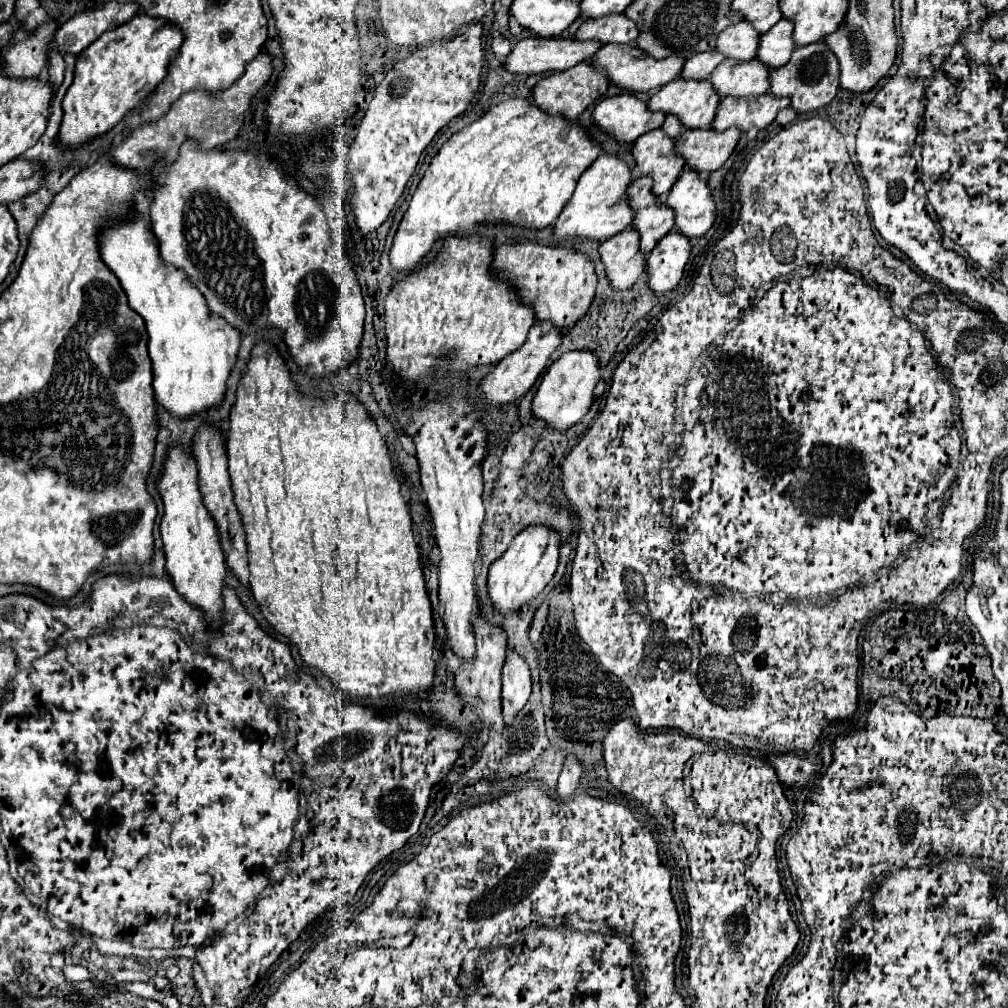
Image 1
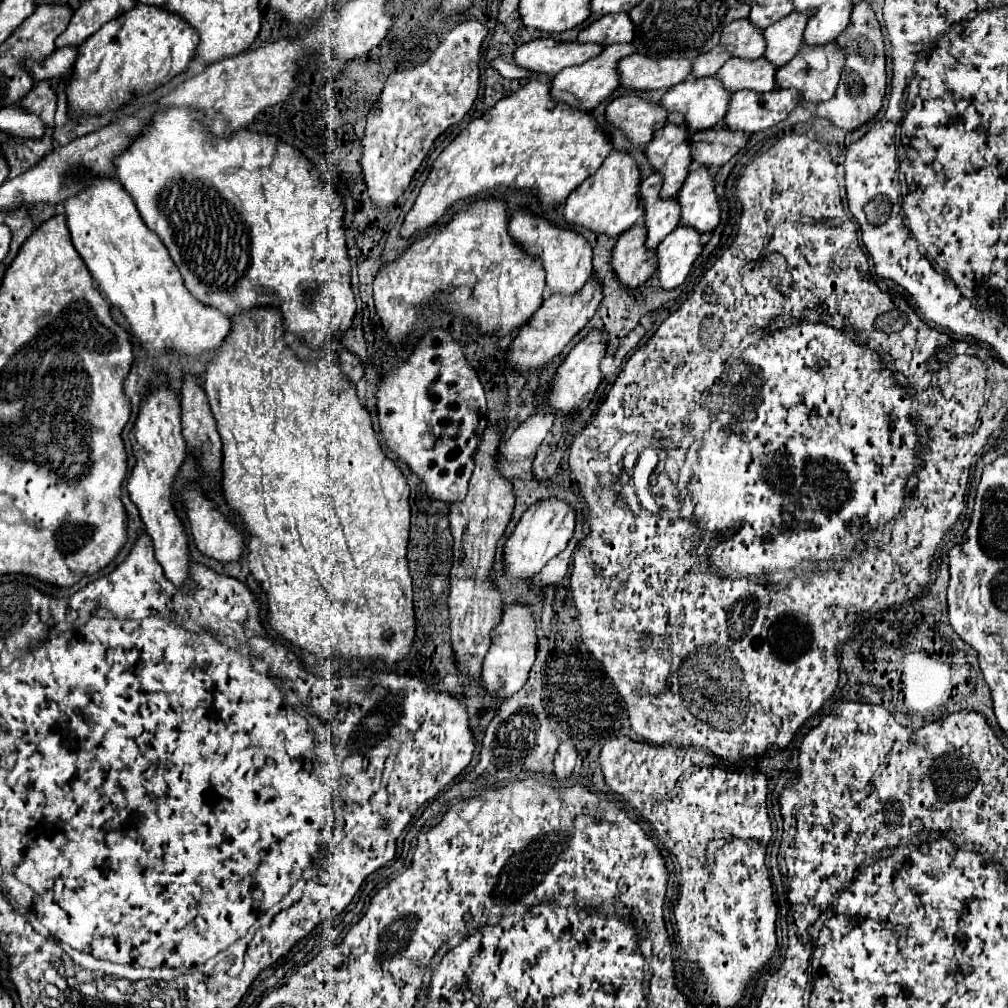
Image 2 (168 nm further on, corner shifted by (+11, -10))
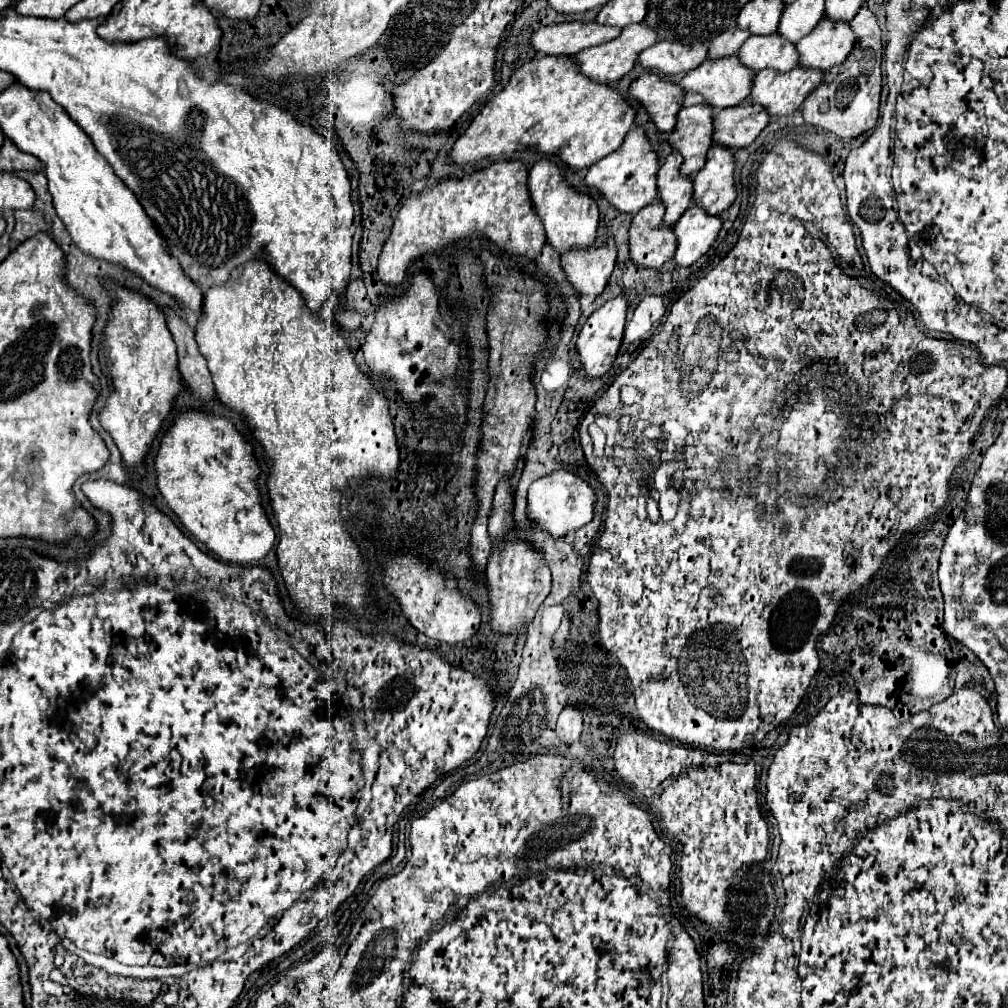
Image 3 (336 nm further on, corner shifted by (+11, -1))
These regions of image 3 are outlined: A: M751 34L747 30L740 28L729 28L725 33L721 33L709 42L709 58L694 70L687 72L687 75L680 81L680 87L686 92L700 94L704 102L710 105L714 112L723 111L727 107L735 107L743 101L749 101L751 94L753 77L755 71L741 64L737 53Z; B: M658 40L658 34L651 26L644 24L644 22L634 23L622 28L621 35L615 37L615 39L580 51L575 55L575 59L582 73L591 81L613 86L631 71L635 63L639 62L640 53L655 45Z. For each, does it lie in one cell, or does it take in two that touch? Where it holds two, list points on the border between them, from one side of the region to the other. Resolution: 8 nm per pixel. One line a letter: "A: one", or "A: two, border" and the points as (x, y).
A: two, border (736, 55), (730, 54), (709, 58)
B: one

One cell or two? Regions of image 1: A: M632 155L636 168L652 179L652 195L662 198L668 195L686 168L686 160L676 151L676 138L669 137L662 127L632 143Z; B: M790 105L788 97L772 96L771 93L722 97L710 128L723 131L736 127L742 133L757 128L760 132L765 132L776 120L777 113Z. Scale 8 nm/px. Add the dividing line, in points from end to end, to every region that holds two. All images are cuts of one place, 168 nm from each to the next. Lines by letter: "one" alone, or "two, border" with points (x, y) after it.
A: one
B: one

